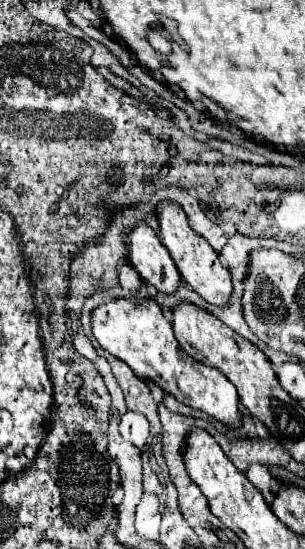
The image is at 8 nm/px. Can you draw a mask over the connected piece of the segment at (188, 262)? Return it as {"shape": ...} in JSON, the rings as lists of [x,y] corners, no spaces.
{"shape":[[[161,203],[157,209],[157,217],[159,217],[159,227],[161,227],[161,243],[169,249],[183,281],[201,295],[201,299],[205,299],[211,305],[229,305],[229,297],[233,293],[233,283],[231,283],[231,273],[227,267],[221,265],[219,255],[209,249],[209,243],[197,235],[193,229],[189,229],[187,217],[183,213],[183,209],[179,205],[173,203]]]}

